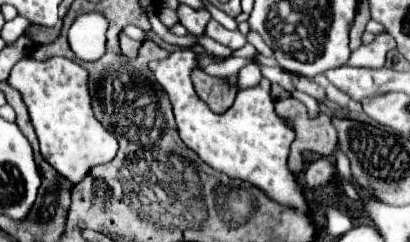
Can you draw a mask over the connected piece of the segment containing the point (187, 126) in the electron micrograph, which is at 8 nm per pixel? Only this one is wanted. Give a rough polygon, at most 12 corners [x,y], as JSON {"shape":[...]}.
{"shape":[[198,53],[150,69],[180,139],[232,179],[308,211],[286,165],[294,131],[270,81],[240,89],[216,115],[190,79]]}

